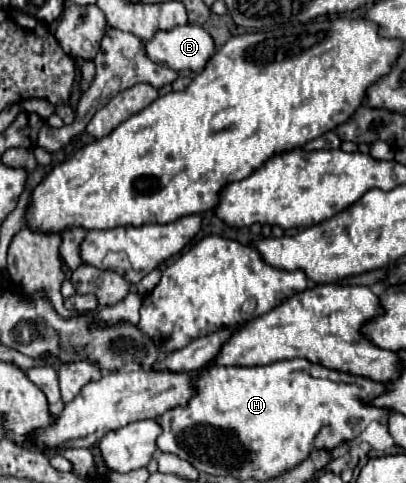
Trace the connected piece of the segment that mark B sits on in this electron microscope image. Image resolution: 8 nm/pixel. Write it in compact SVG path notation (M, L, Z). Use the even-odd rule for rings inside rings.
M193 24L177 26L169 32L157 32L153 40L145 42L147 56L171 70L201 72L215 52L213 38Z

